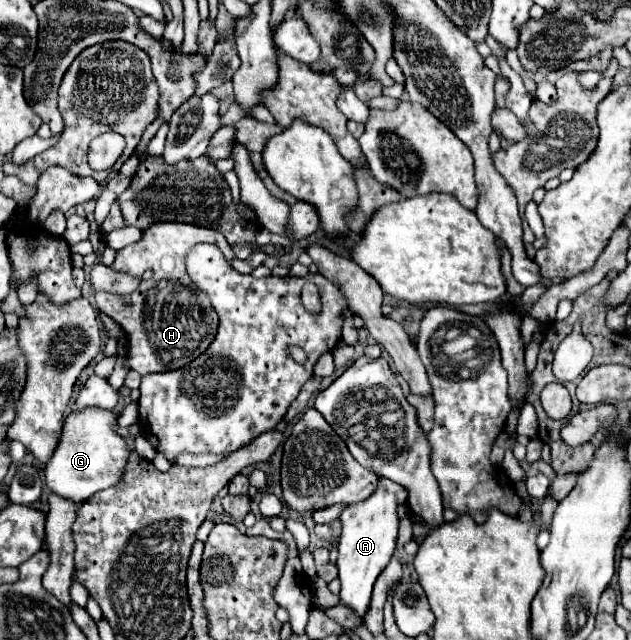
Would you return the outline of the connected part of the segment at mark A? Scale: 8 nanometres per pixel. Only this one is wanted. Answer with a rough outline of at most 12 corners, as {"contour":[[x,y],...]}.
{"contour":[[405,487],[377,491],[341,515],[339,599],[361,621],[389,563]]}

